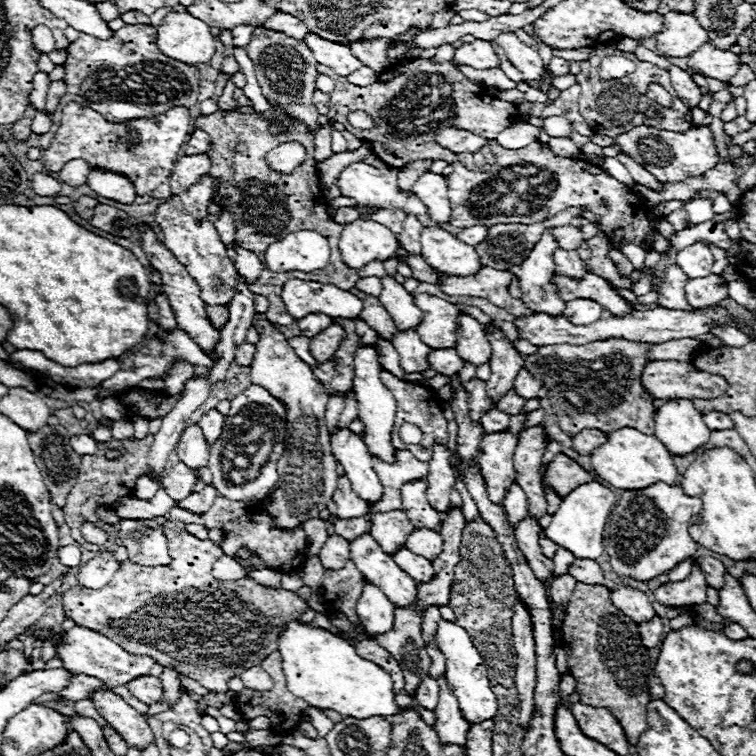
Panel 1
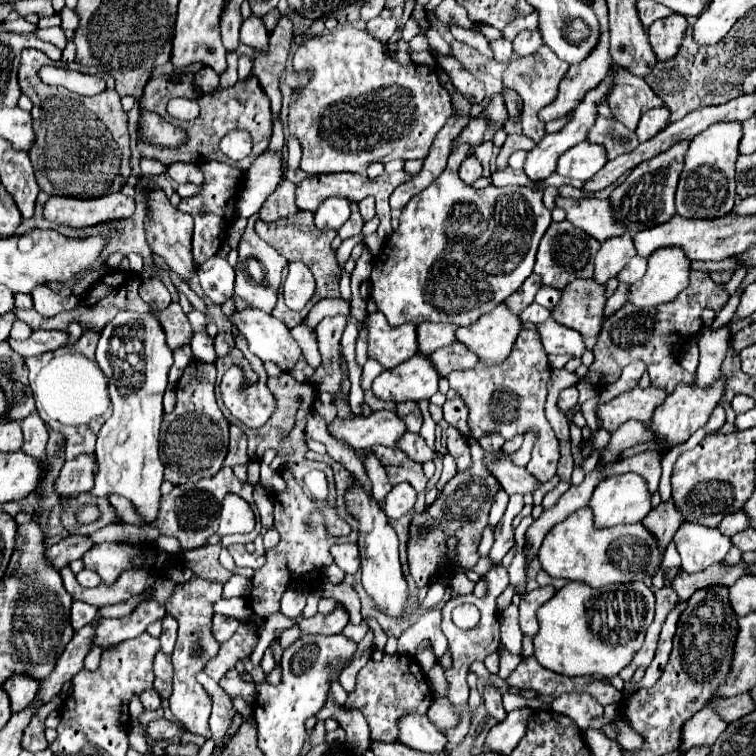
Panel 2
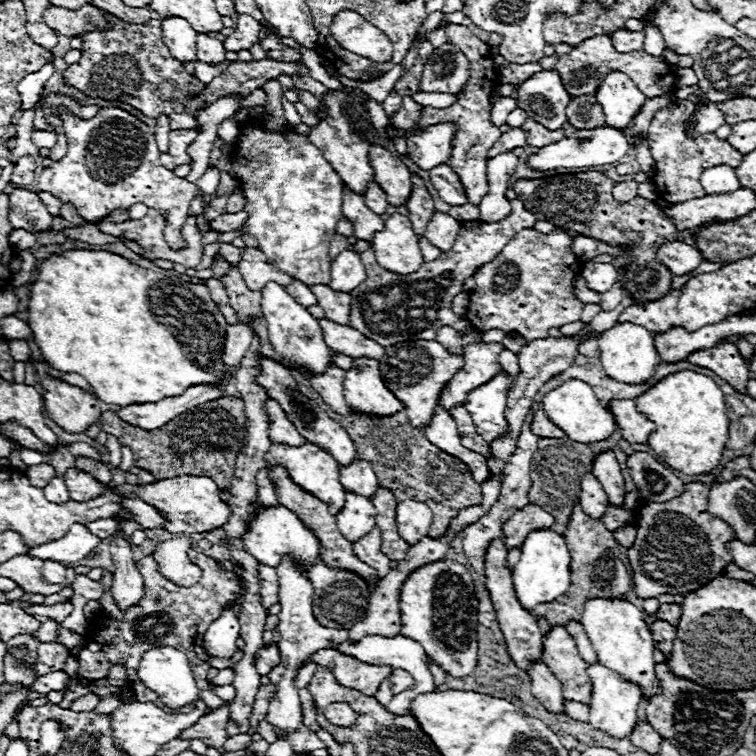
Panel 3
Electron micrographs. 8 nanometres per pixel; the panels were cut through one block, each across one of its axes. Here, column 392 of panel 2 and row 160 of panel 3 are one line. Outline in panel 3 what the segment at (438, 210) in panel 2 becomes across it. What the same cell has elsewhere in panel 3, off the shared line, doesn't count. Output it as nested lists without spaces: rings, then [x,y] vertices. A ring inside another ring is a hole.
[[[250,120],[240,126],[232,170],[246,196],[246,232],[258,240],[266,260],[308,286],[328,284],[328,246],[336,234],[336,224],[344,216],[340,210],[342,180],[324,160],[322,152],[290,124],[276,132],[268,130],[260,120]]]

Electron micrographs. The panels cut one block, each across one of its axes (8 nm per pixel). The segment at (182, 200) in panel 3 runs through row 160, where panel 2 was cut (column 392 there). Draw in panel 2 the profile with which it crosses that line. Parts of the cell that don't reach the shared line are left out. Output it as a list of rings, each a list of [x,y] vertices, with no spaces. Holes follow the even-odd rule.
[[[346,26],[306,40],[294,54],[294,70],[314,70],[308,86],[292,94],[288,112],[290,134],[294,134],[302,146],[300,168],[308,176],[328,172],[366,172],[372,162],[386,164],[394,158],[426,158],[434,136],[452,116],[450,94],[440,84],[436,70],[414,62],[396,62],[386,46],[366,30]]]

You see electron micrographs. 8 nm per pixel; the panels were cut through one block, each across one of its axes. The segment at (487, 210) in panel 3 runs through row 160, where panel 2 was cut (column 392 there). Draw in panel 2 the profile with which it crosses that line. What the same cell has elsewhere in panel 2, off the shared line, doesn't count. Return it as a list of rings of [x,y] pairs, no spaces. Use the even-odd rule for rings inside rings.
[[[402,482],[386,494],[386,502],[384,502],[386,516],[400,518],[404,514],[410,514],[414,508],[414,502],[416,502],[416,490],[410,484]]]

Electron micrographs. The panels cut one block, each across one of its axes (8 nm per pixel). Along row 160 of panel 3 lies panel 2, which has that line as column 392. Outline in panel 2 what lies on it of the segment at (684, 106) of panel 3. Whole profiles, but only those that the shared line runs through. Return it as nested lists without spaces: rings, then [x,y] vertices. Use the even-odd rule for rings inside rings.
[[[384,654],[380,662],[370,660],[356,676],[356,688],[348,692],[346,706],[358,708],[370,726],[370,738],[376,742],[396,742],[398,738],[398,718],[404,712],[424,714],[430,708],[432,692],[426,674],[418,666],[414,656],[406,654]]]

